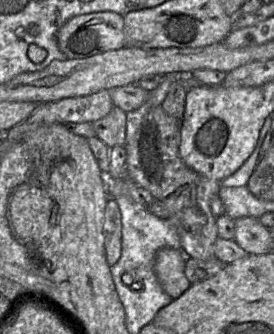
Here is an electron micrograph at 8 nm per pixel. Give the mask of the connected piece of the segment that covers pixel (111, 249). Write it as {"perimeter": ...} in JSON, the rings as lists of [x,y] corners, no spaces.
{"perimeter":[[[110,199],[106,205],[103,234],[107,263],[113,266],[122,254],[122,216],[115,199]]]}

